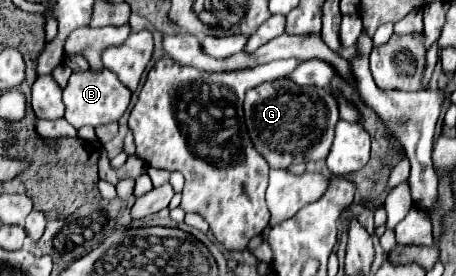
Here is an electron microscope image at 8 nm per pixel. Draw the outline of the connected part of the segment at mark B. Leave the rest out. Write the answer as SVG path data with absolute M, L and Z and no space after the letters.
M103 70L99 74L93 72L73 72L69 78L69 84L63 88L63 102L65 102L65 118L75 126L81 128L85 124L89 126L101 126L109 122L117 122L123 112L127 110L131 100L131 90L121 84L121 80L109 72Z

